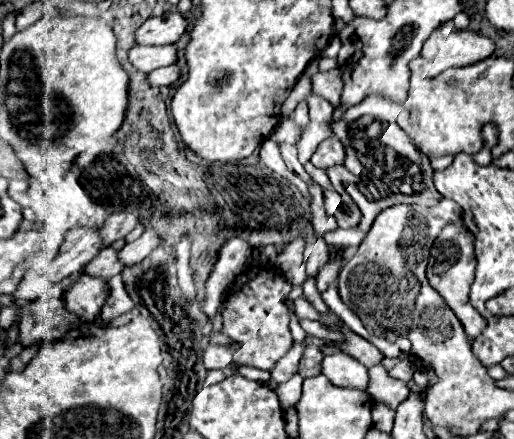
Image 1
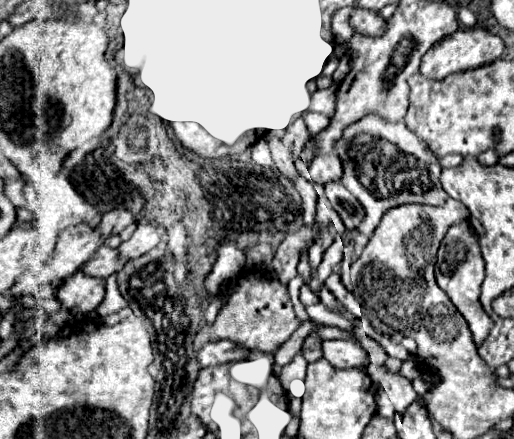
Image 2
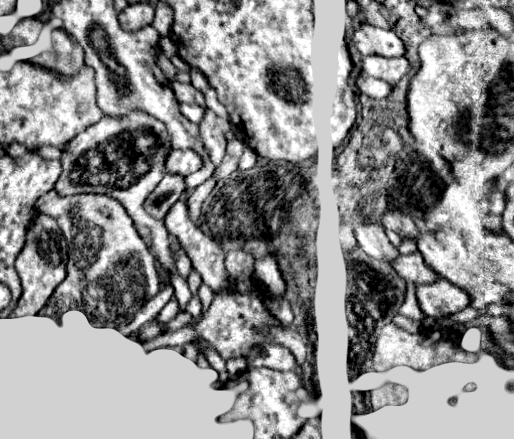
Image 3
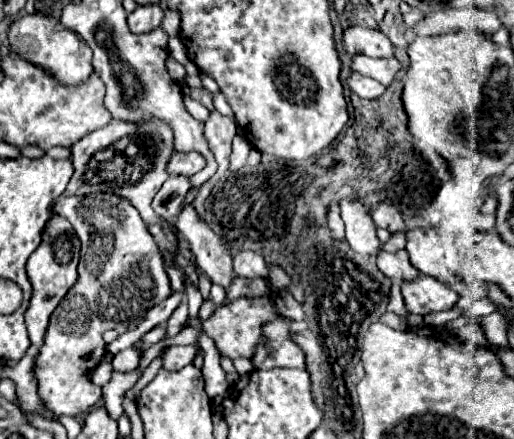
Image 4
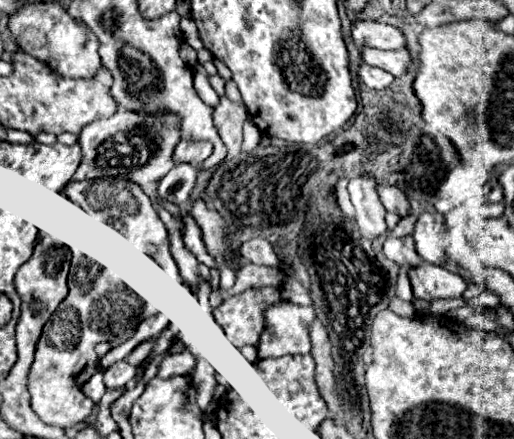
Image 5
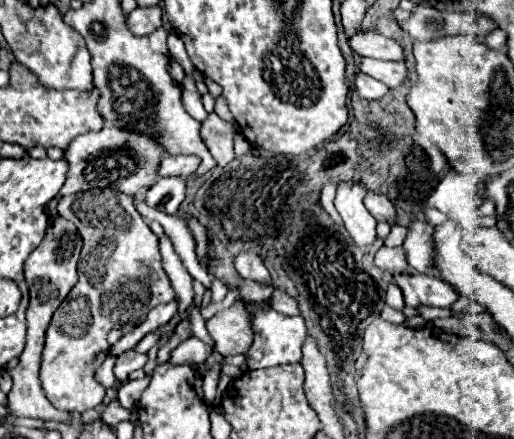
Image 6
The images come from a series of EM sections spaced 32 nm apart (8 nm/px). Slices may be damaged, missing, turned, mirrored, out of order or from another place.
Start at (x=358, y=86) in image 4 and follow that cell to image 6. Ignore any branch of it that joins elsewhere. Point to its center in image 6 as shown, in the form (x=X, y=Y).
(x=369, y=89)

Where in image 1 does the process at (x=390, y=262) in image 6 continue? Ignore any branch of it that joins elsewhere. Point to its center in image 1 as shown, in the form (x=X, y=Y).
(x=106, y=265)

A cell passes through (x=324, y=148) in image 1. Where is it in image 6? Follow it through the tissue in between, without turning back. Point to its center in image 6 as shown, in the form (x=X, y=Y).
(x=184, y=167)

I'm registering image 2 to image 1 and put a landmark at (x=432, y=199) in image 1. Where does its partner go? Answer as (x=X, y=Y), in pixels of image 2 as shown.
(x=439, y=199)

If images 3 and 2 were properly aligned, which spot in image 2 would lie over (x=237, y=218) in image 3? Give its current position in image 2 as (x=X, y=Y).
(x=267, y=210)

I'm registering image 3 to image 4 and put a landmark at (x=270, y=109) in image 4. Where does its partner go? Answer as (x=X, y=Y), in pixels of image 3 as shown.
(x=262, y=108)

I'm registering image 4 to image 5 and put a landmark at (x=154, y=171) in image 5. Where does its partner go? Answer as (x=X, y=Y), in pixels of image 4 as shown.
(x=144, y=184)

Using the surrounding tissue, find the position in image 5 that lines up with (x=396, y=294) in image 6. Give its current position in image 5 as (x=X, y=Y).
(x=404, y=283)

